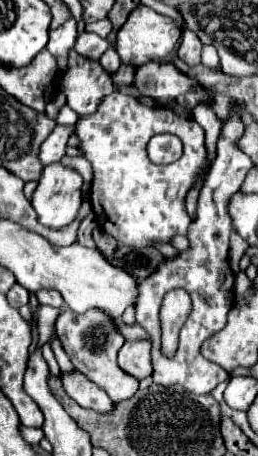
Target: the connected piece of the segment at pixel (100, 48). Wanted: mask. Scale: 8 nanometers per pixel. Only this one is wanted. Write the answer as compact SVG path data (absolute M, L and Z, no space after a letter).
M82 32L74 46L74 50L78 54L84 54L86 58L92 58L92 60L98 60L106 48L108 48L108 42L104 38L100 38L98 34L90 34L90 32Z

